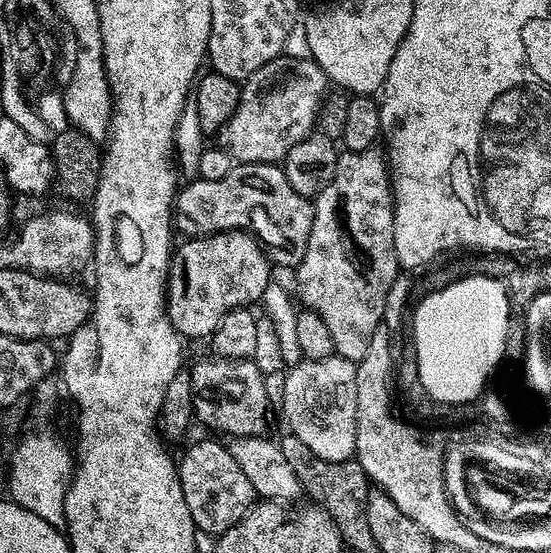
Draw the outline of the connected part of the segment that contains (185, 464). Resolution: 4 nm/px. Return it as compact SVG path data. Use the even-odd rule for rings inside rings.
M198 441L183 455L182 461L180 457L177 466L180 487L184 491L184 503L192 515L195 530L202 532L203 529L206 533L214 533L213 535L227 533L256 504L256 494L252 483L248 483L248 475L244 475L240 463L232 459L225 444L221 445L218 441Z

